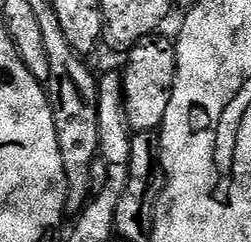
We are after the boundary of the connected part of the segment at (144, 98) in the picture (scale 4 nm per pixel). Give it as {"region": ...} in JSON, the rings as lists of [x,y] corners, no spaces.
{"region":[[[157,39],[143,40],[130,48],[123,69],[125,109],[129,127],[134,133],[157,132],[167,114],[167,106],[171,106],[171,94],[177,73],[177,50],[172,39]]]}

